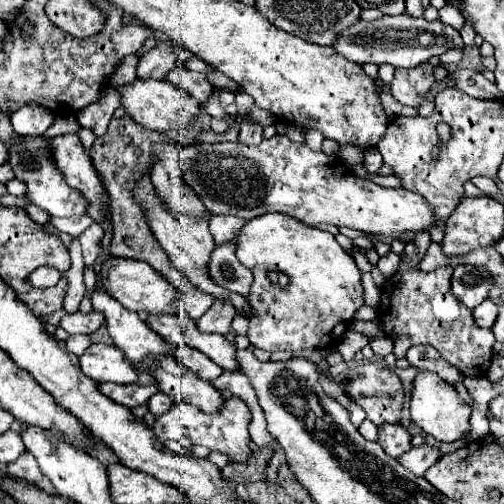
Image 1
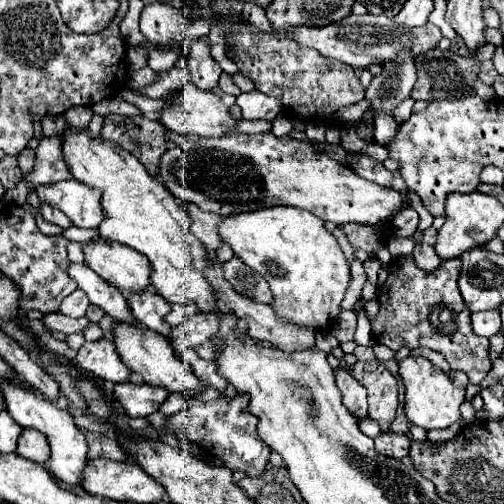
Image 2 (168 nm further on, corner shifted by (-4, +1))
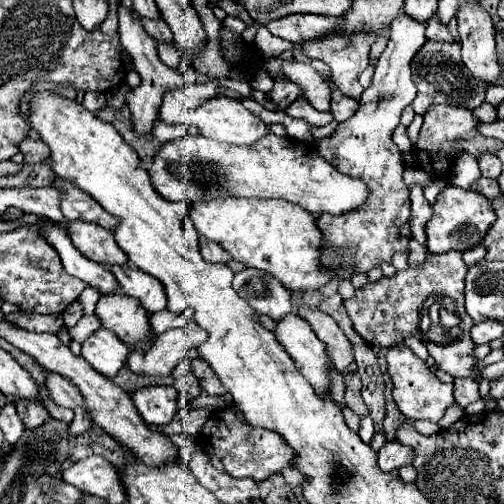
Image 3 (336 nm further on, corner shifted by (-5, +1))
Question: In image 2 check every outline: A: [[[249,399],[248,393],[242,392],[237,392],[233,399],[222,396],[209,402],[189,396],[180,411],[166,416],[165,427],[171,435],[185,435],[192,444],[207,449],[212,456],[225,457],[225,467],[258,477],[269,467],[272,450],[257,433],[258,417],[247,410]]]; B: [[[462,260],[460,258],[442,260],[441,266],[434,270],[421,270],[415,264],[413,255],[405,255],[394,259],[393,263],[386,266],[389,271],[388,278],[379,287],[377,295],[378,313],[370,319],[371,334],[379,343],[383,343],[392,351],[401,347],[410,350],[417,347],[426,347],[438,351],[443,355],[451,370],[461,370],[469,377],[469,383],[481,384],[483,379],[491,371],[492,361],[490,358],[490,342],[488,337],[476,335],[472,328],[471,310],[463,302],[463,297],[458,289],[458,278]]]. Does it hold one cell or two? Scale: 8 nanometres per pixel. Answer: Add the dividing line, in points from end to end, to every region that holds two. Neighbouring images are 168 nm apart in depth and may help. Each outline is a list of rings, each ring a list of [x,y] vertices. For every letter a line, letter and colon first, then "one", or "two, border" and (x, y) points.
A: one
B: one

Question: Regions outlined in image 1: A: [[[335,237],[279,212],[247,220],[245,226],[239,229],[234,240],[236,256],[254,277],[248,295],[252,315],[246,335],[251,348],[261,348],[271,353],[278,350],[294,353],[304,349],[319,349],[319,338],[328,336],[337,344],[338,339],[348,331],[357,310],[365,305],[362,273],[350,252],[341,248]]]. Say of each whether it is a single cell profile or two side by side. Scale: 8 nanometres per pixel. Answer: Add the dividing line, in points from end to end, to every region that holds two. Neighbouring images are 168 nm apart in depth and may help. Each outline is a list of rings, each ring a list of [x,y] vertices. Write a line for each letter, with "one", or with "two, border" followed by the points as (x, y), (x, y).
A: one

